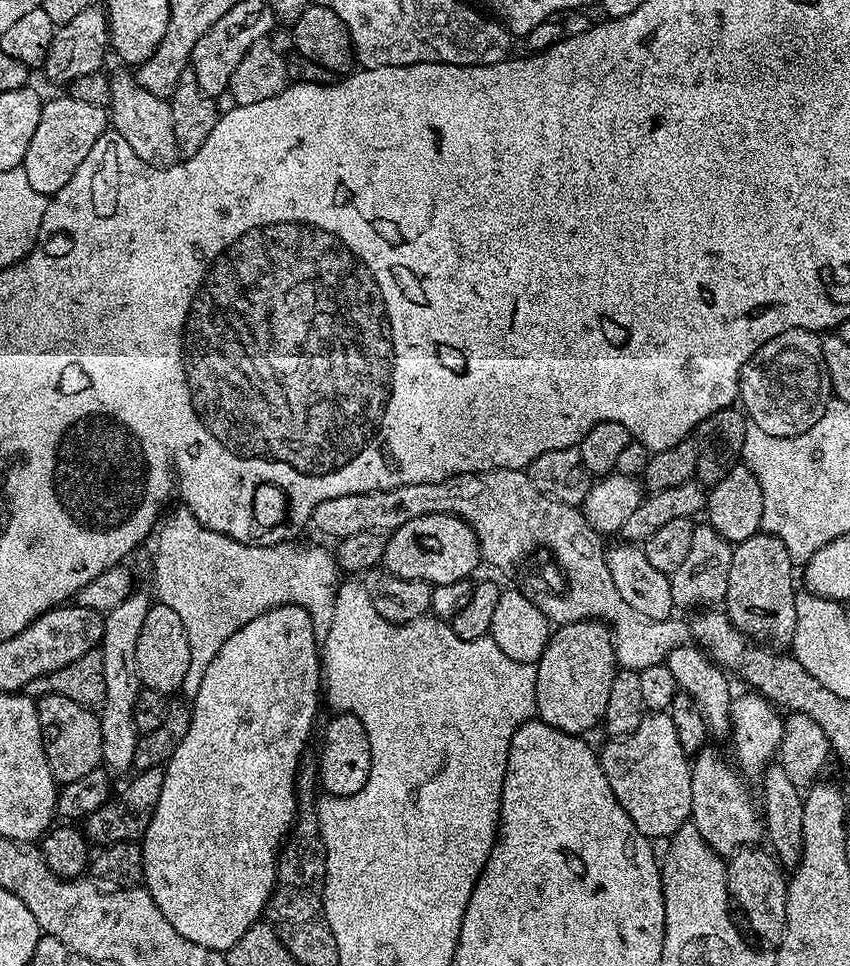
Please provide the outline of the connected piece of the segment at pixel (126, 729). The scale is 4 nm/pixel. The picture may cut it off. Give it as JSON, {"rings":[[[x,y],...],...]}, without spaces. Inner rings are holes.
{"rings":[[[140,590],[133,591],[114,610],[104,616],[104,636],[100,640],[102,675],[106,677],[106,702],[99,709],[102,730],[102,764],[109,773],[129,771],[134,762],[134,750],[141,733],[136,731],[136,704],[142,695],[138,674],[138,634],[142,634],[142,622],[150,607],[150,596]]]}

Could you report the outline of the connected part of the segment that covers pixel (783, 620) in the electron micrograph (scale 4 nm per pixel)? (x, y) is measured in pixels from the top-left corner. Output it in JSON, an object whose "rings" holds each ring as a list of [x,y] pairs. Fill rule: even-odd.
{"rings":[[[757,534],[746,538],[746,542],[735,545],[732,550],[730,583],[726,585],[723,611],[728,613],[730,622],[738,631],[746,633],[750,640],[773,650],[787,649],[794,638],[794,622],[796,621],[794,602],[798,584],[792,581],[792,567],[794,567],[794,561],[790,553],[782,546],[782,542],[767,534]]]}

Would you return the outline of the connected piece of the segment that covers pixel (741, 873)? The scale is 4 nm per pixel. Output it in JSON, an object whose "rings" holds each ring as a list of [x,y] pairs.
{"rings":[[[752,846],[739,854],[733,855],[727,861],[728,895],[738,907],[744,911],[750,927],[756,931],[756,936],[768,946],[779,945],[784,927],[786,926],[786,894],[788,880],[785,869],[771,851],[759,852],[759,847]]]}

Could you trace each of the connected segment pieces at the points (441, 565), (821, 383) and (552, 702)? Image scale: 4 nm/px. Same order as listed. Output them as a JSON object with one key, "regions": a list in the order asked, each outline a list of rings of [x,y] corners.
{"regions":[[[[422,514],[387,537],[382,568],[403,580],[425,580],[435,586],[467,580],[481,564],[478,538],[467,522],[450,514]]],[[[786,330],[778,338],[770,338],[742,366],[738,400],[758,430],[775,436],[797,436],[822,418],[833,395],[820,341],[821,337],[810,330]]],[[[579,620],[573,624],[561,624],[548,637],[548,643],[535,663],[536,665],[536,710],[535,715],[544,724],[554,726],[571,736],[583,737],[592,727],[599,725],[606,714],[606,698],[610,698],[610,682],[614,682],[614,674],[618,671],[616,656],[612,653],[612,634],[607,624],[598,620]]]]}

